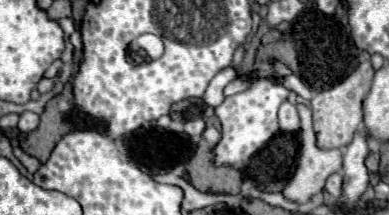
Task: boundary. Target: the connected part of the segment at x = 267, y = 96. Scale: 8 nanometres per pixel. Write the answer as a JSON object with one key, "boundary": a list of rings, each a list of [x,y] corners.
{"boundary":[[[252,76],[252,86],[240,94],[224,98],[220,106],[214,108],[220,124],[222,124],[222,140],[214,146],[214,164],[216,166],[230,166],[242,168],[246,162],[266,146],[278,132],[278,108],[282,102],[288,100],[290,90],[276,82],[274,78],[266,76]]]}

